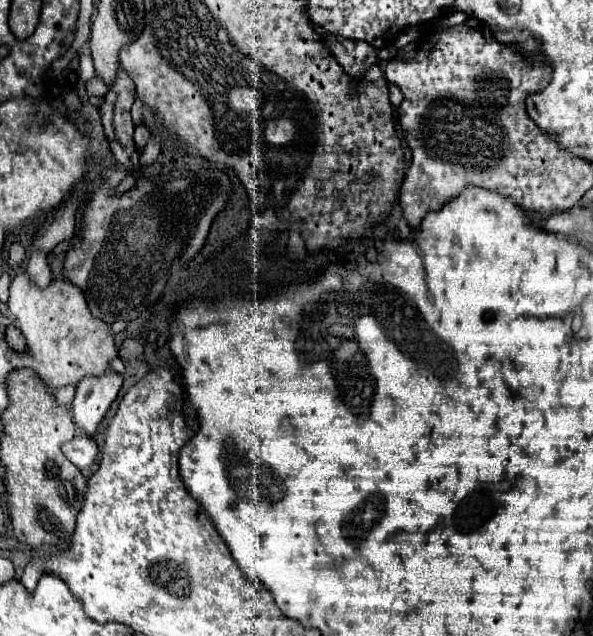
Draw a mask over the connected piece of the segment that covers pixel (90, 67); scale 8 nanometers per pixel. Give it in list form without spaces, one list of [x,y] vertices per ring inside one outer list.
[[[82,52],[80,54],[80,74],[82,74],[82,80],[90,80],[94,78],[94,62],[92,62],[92,56],[88,52]]]

